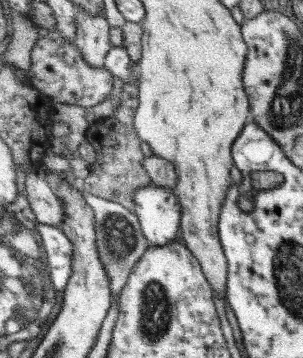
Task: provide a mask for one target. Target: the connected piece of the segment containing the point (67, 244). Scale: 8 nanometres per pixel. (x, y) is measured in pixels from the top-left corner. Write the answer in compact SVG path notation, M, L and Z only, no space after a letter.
M39 222L38 233L47 254L46 259L54 290L64 291L74 272L74 243L60 227L54 225Z

